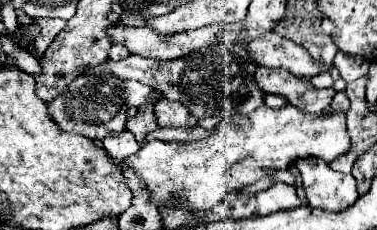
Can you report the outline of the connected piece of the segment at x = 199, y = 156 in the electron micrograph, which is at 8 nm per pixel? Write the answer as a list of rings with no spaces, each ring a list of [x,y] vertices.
[[[287,104],[283,108],[267,108],[251,112],[249,116],[231,116],[219,124],[219,128],[199,142],[163,142],[163,140],[151,140],[147,142],[137,154],[123,160],[127,168],[133,168],[139,176],[143,176],[143,182],[147,184],[151,192],[153,204],[171,204],[191,208],[191,210],[211,210],[217,202],[221,202],[227,196],[227,190],[241,190],[259,178],[265,178],[269,170],[287,170],[295,160],[299,158],[321,158],[325,162],[335,160],[337,156],[347,154],[351,148],[351,136],[347,132],[345,112],[331,112],[331,114],[309,114],[305,110],[299,110],[293,104]]]

